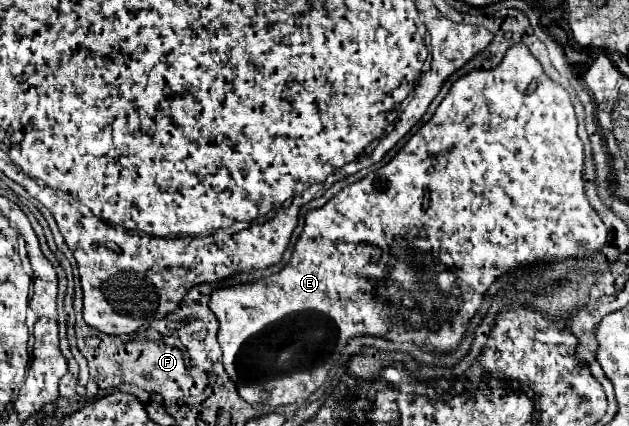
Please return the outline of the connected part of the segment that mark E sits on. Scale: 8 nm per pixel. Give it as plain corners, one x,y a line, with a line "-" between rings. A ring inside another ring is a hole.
512,45
512,49
508,49
508,53
504,55
502,63
500,63
498,67
494,67
494,69
488,69
488,71
472,71
472,73
462,75
458,81
452,83
450,91
446,93
444,101
438,105
438,109
436,109
436,113
432,115
432,119
430,119
428,123
424,123
424,127
420,127
420,129
408,139
408,143
398,151
398,155
394,155
394,157
392,157
382,169
378,169
378,171
370,171
364,179
360,179
360,181
356,181
356,183
344,187
344,189
342,189
338,195
334,195
324,207
320,207
320,209
312,209
312,211
306,213
306,225
304,225
304,231
302,231
302,235
298,237
298,241
296,241
296,245
294,245
294,253
292,253
290,261
282,267
282,271
278,271
278,273
274,273
274,275
270,275
270,277
254,279
254,281
250,281
250,283
234,283
234,285
230,285
230,287
220,287
220,289
212,291
212,297
210,297
210,309
212,309
212,313
216,315
216,319
218,319
218,323
220,323
220,329
218,329
218,343
220,343
222,353
224,353
224,355
222,355
222,357
224,357
224,369
226,369
228,377
236,383
238,395
240,395
248,405
252,405
254,409
256,409
256,407
262,407
262,405
270,405
270,407
294,405
294,403
298,403
300,399
308,401
308,397
314,395
314,391
320,389
320,387
324,385
330,367
338,361
338,355
344,353
344,347
348,345
348,341
354,339
354,337
362,337
362,335
374,335
374,337
382,337
382,339
388,339
388,341
400,341
400,343
402,343
402,341
412,341
412,343
416,343
418,347
432,345
434,351
440,353
440,355
458,349
460,343
464,341
468,321
478,313
478,309
480,309
480,305
482,305
482,301
484,301
484,297
486,297
488,287
490,287
496,279
500,279
500,277
504,277
504,275
532,275
532,273
536,273
536,271
538,271
538,273
546,273
546,271
550,269
550,265
554,265
556,261
564,261
564,259
568,259
568,257
588,257
588,255
596,253
598,249
602,249
602,245
604,245
604,241
606,241
606,225
600,221
600,217
596,215
596,211
588,205
588,199
586,199
586,195
584,195
584,185
582,185
582,165
584,165
584,147
582,147
582,141
580,141
578,135
576,135
576,115
574,115
574,107
572,107
572,103
570,103
570,97
568,97
568,93
566,93
566,89
564,89
562,85
554,83
554,81
544,73
542,65
536,61
536,57
532,57
532,53
530,53
530,49
528,49
526,45
-
396,239
406,239
406,241
408,241
410,245
414,245
416,249
420,249
420,251
426,249
426,251
422,251
424,255
416,255
416,253
418,253
416,249
412,249
410,245
404,245
400,251
392,253
394,248
393,243
-
443,317
444,321
442,321
442,323
444,324
442,324
438,331
434,331
434,319
440,319

